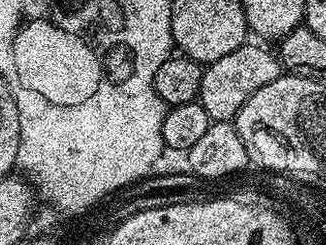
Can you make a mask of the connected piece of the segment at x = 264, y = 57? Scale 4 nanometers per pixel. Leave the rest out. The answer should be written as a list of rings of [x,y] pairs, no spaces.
[[[248,41],[242,43],[233,53],[226,57],[220,57],[219,60],[206,64],[203,67],[203,76],[201,77],[201,89],[197,102],[209,113],[209,117],[216,123],[225,123],[234,120],[235,115],[261,89],[264,85],[269,85],[269,81],[277,81],[281,74],[281,64],[278,54],[274,50],[266,51],[258,42]]]

